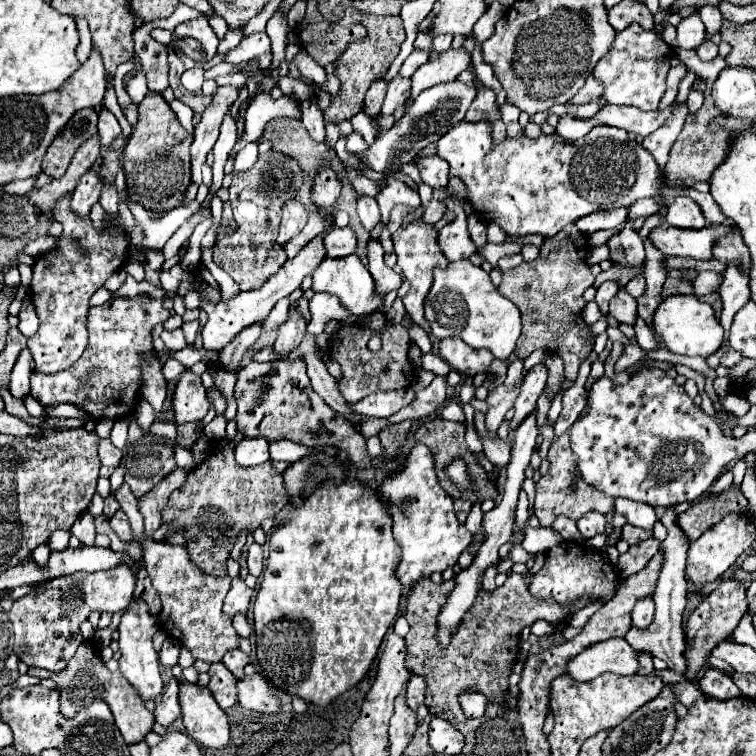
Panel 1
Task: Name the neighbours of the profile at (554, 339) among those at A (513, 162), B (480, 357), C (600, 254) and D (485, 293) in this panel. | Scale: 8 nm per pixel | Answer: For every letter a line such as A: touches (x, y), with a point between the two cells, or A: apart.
A: touches (559, 230)
B: apart
C: touches (586, 255)
D: touches (517, 309)

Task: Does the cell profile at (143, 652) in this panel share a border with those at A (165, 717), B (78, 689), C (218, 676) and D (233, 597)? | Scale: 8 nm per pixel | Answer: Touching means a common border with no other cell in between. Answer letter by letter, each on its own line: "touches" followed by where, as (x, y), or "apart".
A: touches (159, 696)
B: touches (131, 685)
C: apart
D: apart

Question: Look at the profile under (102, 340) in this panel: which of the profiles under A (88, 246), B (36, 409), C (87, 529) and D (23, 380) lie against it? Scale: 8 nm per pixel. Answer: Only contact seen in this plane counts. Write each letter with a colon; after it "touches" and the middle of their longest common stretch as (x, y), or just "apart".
A: touches (81, 354)
B: touches (37, 400)
C: apart
D: touches (29, 382)

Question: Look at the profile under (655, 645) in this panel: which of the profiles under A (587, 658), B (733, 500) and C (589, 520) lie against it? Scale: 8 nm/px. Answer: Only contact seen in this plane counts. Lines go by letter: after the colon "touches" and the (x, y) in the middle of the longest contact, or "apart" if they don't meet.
A: touches (631, 644)
B: touches (681, 528)
C: apart

